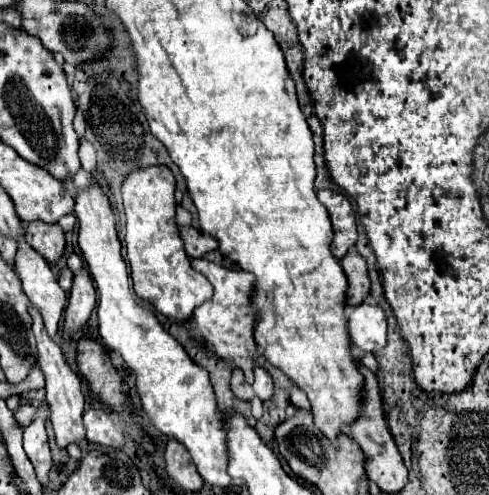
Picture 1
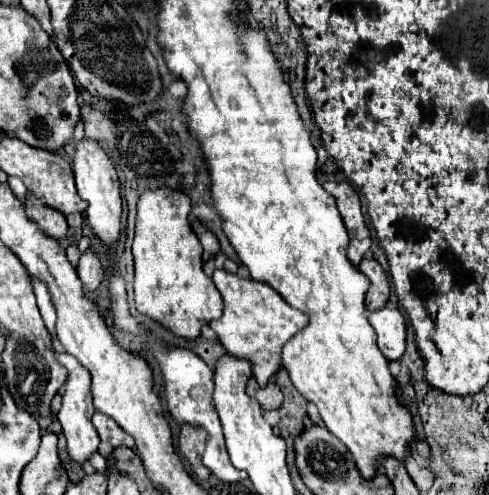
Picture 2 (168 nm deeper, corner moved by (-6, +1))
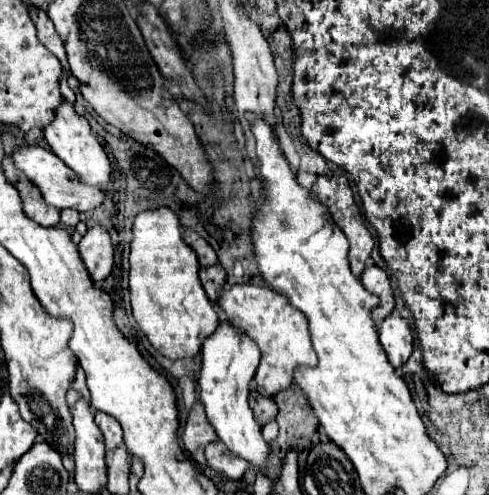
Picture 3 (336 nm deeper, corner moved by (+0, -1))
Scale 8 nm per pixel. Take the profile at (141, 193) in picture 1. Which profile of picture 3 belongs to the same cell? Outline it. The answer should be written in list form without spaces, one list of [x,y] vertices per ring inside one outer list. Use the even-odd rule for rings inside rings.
[[[159,208],[141,212],[133,224],[131,242],[131,310],[141,332],[165,358],[193,358],[205,338],[219,326],[219,316],[199,282],[195,252],[181,238],[181,224],[173,210]]]

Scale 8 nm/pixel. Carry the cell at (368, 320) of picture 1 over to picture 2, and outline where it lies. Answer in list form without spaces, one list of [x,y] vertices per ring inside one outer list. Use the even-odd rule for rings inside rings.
[[[381,308],[369,314],[377,332],[377,346],[387,360],[399,360],[405,352],[405,318],[397,308]]]

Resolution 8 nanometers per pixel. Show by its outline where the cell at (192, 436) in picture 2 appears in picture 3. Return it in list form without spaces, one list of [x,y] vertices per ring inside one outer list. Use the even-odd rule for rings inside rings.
[[[195,402],[195,406],[189,412],[185,430],[183,430],[183,438],[181,438],[183,448],[189,452],[193,462],[203,468],[205,466],[205,446],[215,440],[217,440],[217,434],[205,416],[203,404]]]

